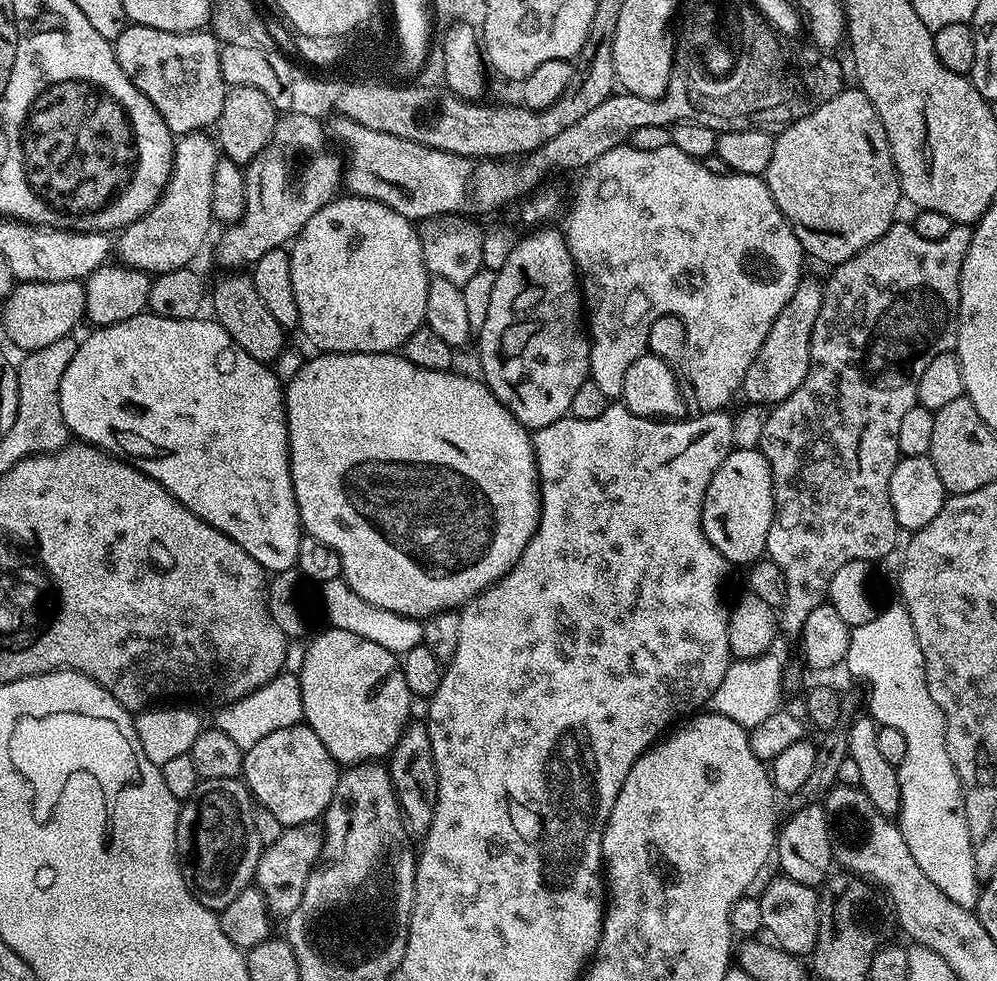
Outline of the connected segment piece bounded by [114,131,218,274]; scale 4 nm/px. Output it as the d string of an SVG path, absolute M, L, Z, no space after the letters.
M207 131L189 132L175 141L172 173L164 187L164 195L146 215L115 237L114 256L119 263L149 274L187 268L193 263L192 259L203 250L208 231L214 225L212 191L217 159L217 141Z

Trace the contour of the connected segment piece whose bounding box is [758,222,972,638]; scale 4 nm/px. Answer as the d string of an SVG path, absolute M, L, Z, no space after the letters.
M894 222L870 246L863 248L854 258L835 265L823 281L821 294L821 309L815 319L813 336L810 338L809 369L802 384L789 397L775 405L766 418L766 430L762 430L760 447L758 451L768 459L772 471L772 494L776 497L776 510L772 513L772 525L768 535L766 549L767 559L770 559L784 572L786 582L786 598L778 612L778 628L793 638L799 637L806 618L810 612L828 600L828 587L830 578L838 574L841 566L846 562L867 560L869 562L883 561L898 547L896 532L898 525L894 518L894 510L890 506L890 474L894 474L894 466L900 461L901 454L898 450L898 429L906 410L910 410L916 403L918 394L918 378L926 371L930 358L943 352L950 352L956 346L956 330L960 319L960 271L962 262L966 258L966 250L972 241L972 228L967 224L953 224L950 234L946 238L938 238L938 242L930 242L927 238L918 238L912 229L911 223Z

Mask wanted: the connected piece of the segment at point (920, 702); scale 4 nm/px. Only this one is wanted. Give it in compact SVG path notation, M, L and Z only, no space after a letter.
M895 603L889 608L881 607L870 622L851 629L849 650L843 663L848 666L848 672L854 679L861 680L868 687L867 715L877 725L885 724L894 726L894 730L902 730L902 738L906 738L906 758L898 765L902 790L898 823L906 846L910 846L910 854L914 854L914 862L918 862L922 874L926 874L926 878L930 878L930 882L934 882L934 886L938 886L946 898L958 902L958 906L963 908L975 909L981 885L976 875L974 850L964 813L964 795L954 770L954 762L950 762L950 754L946 750L944 715L942 710L938 710L938 702L930 698L930 690L926 686L924 659L914 634L914 622L910 622L910 614L904 609L903 603Z

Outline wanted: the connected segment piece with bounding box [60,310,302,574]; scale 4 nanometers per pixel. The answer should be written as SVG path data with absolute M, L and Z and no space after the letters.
M147 310L134 318L126 318L126 322L111 324L109 328L96 328L83 341L76 345L74 358L70 358L70 366L66 366L66 374L62 374L62 386L60 387L60 401L62 402L62 418L66 422L69 433L77 441L93 444L103 452L109 452L111 456L123 457L131 462L140 472L144 472L154 482L164 487L174 499L182 502L186 510L190 510L202 522L214 526L219 532L224 532L254 562L258 562L265 573L278 572L296 568L298 558L298 546L302 535L300 523L300 511L292 485L292 471L288 465L288 415L284 409L285 385L280 382L265 361L250 358L221 324L215 319L197 318L194 320L175 320L174 318L162 318L155 316Z

